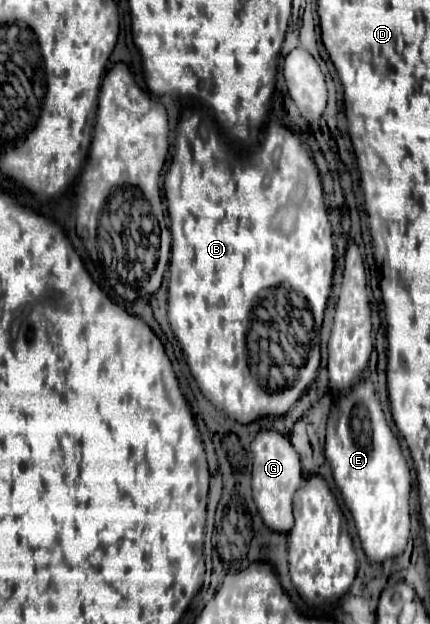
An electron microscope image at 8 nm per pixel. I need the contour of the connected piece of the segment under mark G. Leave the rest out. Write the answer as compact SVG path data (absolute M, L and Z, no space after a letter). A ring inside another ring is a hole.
M261 428L251 442L253 452L253 498L257 504L257 510L263 518L263 522L271 530L289 532L289 526L293 526L293 494L303 482L303 470L299 462L299 452L291 444L289 436Z

